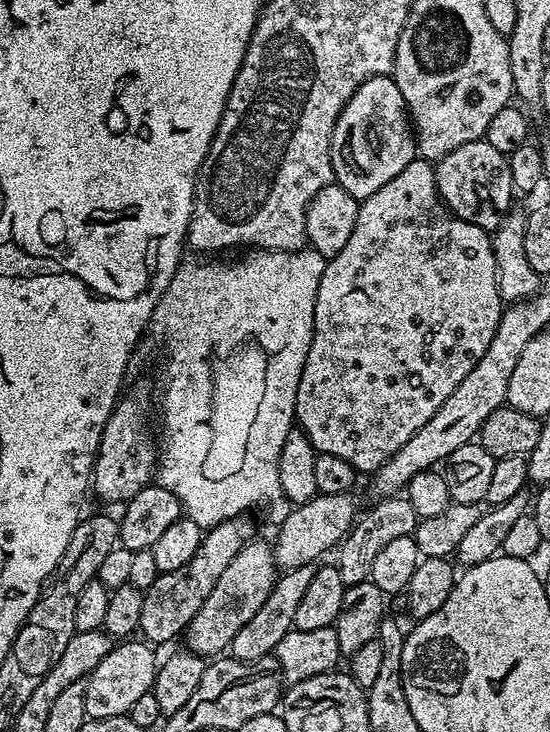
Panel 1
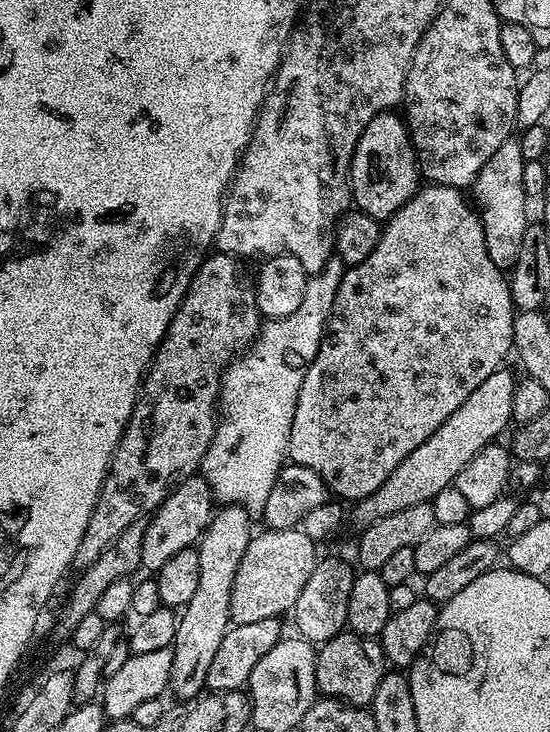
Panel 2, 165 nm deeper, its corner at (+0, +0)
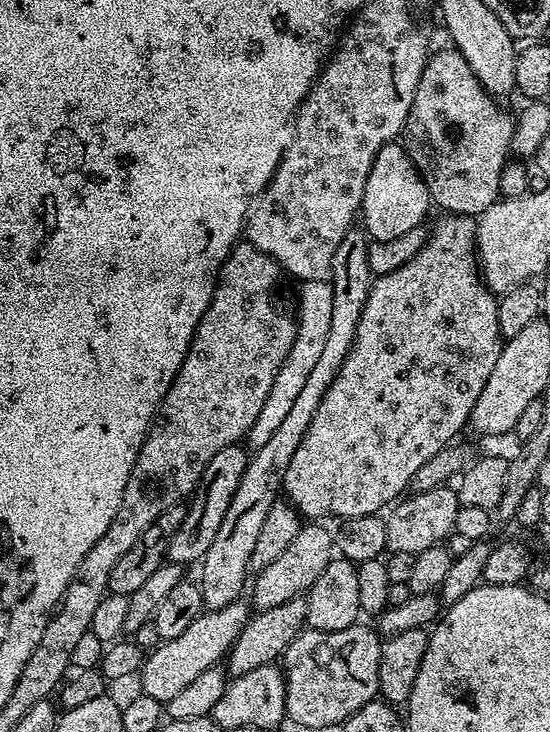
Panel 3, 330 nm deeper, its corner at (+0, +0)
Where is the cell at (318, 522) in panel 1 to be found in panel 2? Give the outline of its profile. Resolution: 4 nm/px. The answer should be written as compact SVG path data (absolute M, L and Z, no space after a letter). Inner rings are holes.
M501 370L490 374L418 450L410 450L398 466L394 466L394 474L374 490L366 498L355 501L353 510L350 512L350 520L357 524L357 529L363 530L369 528L378 518L386 518L386 514L398 514L398 510L407 510L410 506L419 504L431 504L432 500L438 494L438 490L446 490L453 487L456 482L456 476L482 450L487 444L493 443L504 432L507 424L513 423L512 407L514 406L514 390L516 389L517 377L512 377L508 370Z

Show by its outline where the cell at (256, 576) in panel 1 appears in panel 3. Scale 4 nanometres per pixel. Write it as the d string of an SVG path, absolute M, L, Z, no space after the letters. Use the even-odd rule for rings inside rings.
M308 522L301 526L298 530L298 538L294 538L294 542L286 546L286 554L274 558L270 566L255 573L250 584L250 592L252 588L250 604L253 609L265 612L274 606L282 606L282 602L290 602L294 598L304 596L310 590L310 586L318 582L322 570L326 570L326 566L334 558L333 537L330 532L328 536L327 530L320 524L323 523Z

